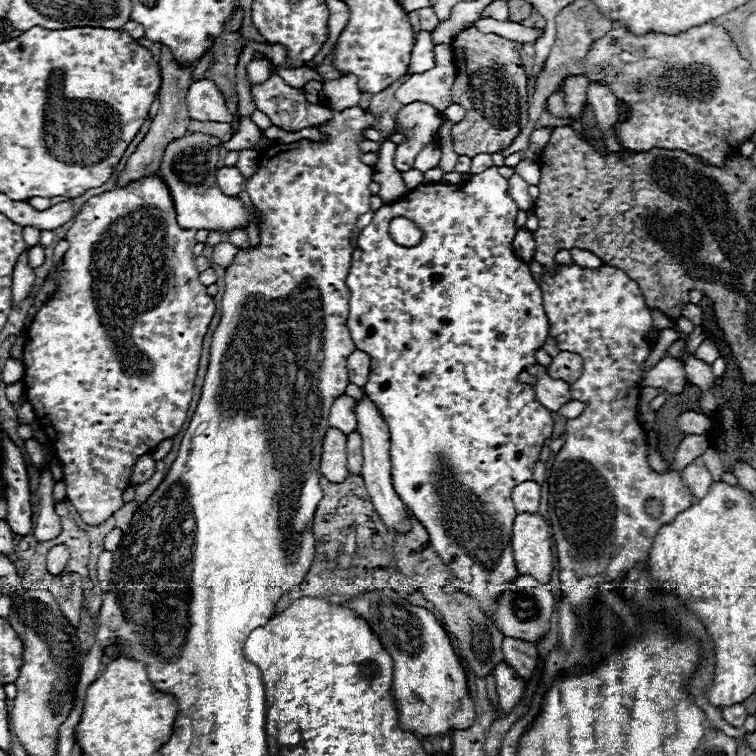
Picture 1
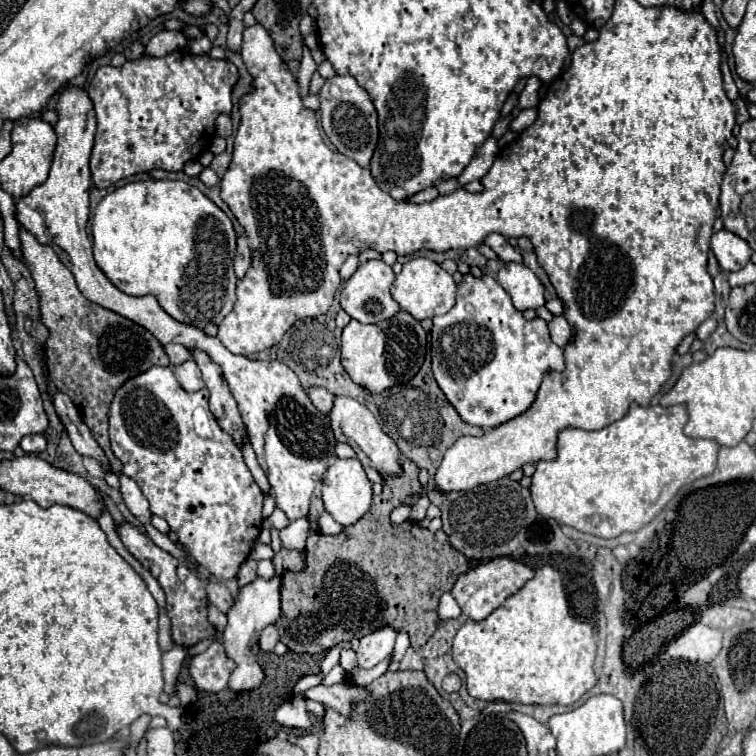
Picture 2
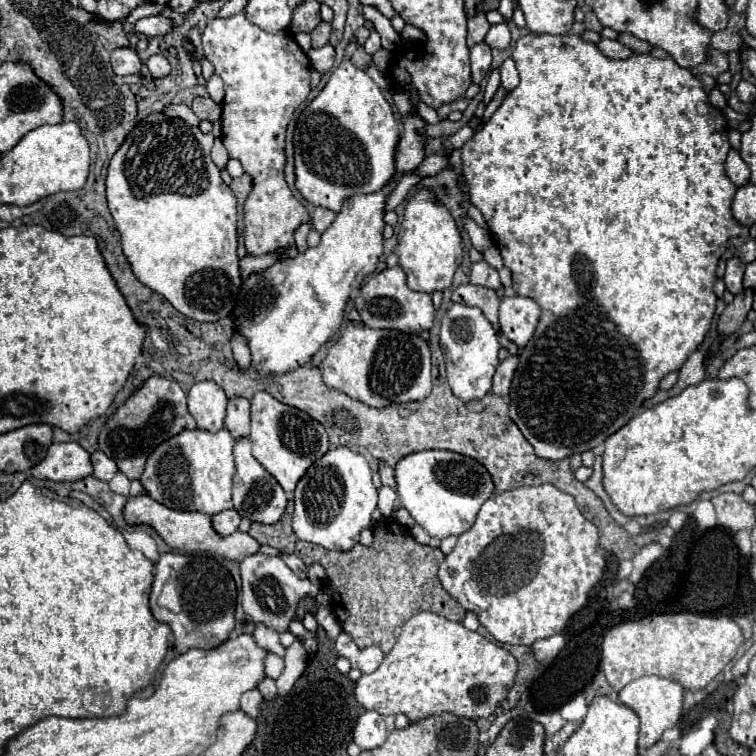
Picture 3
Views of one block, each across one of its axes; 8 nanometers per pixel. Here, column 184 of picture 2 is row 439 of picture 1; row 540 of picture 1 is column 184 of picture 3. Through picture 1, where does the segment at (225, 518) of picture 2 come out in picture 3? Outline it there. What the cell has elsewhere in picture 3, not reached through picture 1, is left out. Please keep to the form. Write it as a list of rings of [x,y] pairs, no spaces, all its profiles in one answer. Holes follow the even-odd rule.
[[[184,430],[160,444],[148,458],[140,478],[146,492],[172,510],[196,510],[218,514],[232,508],[232,476],[234,476],[234,438],[228,430],[216,434],[206,430]]]

